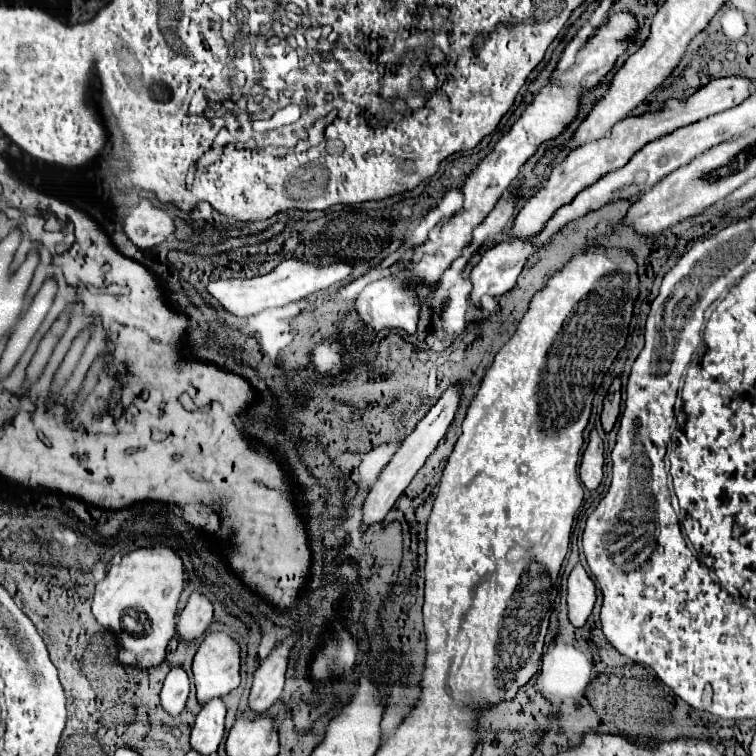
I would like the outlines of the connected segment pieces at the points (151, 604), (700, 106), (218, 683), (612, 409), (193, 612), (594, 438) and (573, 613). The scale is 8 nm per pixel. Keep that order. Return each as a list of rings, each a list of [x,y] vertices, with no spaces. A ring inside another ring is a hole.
[[[154,544],[152,548],[138,548],[126,554],[122,562],[110,566],[106,578],[96,584],[92,612],[100,626],[114,630],[120,636],[120,660],[124,664],[148,670],[164,660],[166,646],[176,630],[174,616],[184,588],[184,578],[184,564],[178,552],[168,544]],[[130,608],[144,612],[150,620],[150,628],[142,636],[132,636],[122,630],[122,616]]]
[[[742,76],[712,80],[708,86],[700,88],[690,98],[686,98],[686,100],[668,100],[666,108],[662,112],[644,114],[644,116],[638,116],[638,118],[626,118],[626,120],[618,122],[612,128],[612,134],[608,138],[600,138],[596,142],[586,142],[580,148],[572,150],[560,164],[554,166],[554,170],[552,170],[550,178],[546,180],[546,184],[540,190],[536,190],[536,194],[516,214],[512,230],[510,230],[510,238],[532,240],[534,236],[538,236],[544,230],[546,222],[554,216],[554,212],[558,208],[570,204],[576,198],[578,192],[582,192],[584,188],[588,188],[590,184],[594,184],[596,180],[600,180],[608,172],[614,172],[614,170],[626,166],[626,162],[642,146],[646,146],[648,142],[664,136],[664,134],[670,134],[672,130],[678,130],[682,126],[688,126],[692,122],[704,120],[704,118],[708,118],[712,114],[718,114],[718,112],[724,112],[728,108],[734,108],[734,106],[742,104],[752,94],[752,88],[754,88],[752,80],[742,78]]]
[[[224,632],[206,634],[204,642],[200,644],[200,648],[194,656],[192,672],[194,672],[196,696],[198,696],[200,704],[206,704],[212,698],[226,696],[228,692],[232,692],[234,688],[240,686],[240,646],[238,646],[238,642]]]
[[[614,378],[612,386],[606,394],[604,410],[602,410],[602,428],[606,434],[614,428],[618,414],[620,414],[620,378]]]
[[[192,592],[186,608],[178,618],[178,634],[186,642],[194,640],[196,636],[202,636],[204,630],[210,626],[212,616],[214,616],[212,602],[204,594]]]
[[[592,430],[590,442],[584,450],[582,464],[580,464],[580,480],[590,492],[594,492],[602,482],[602,466],[604,466],[604,446],[596,430]]]
[[[578,564],[568,576],[568,620],[572,622],[572,626],[582,628],[594,604],[596,604],[596,586],[582,568],[582,564]]]

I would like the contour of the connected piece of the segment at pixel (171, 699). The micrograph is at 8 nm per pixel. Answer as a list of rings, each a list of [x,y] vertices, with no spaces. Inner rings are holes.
[[[174,666],[170,670],[170,674],[166,676],[164,688],[160,692],[160,700],[162,700],[162,708],[176,716],[184,710],[186,700],[188,700],[188,692],[190,692],[190,680],[188,674],[182,666]]]

